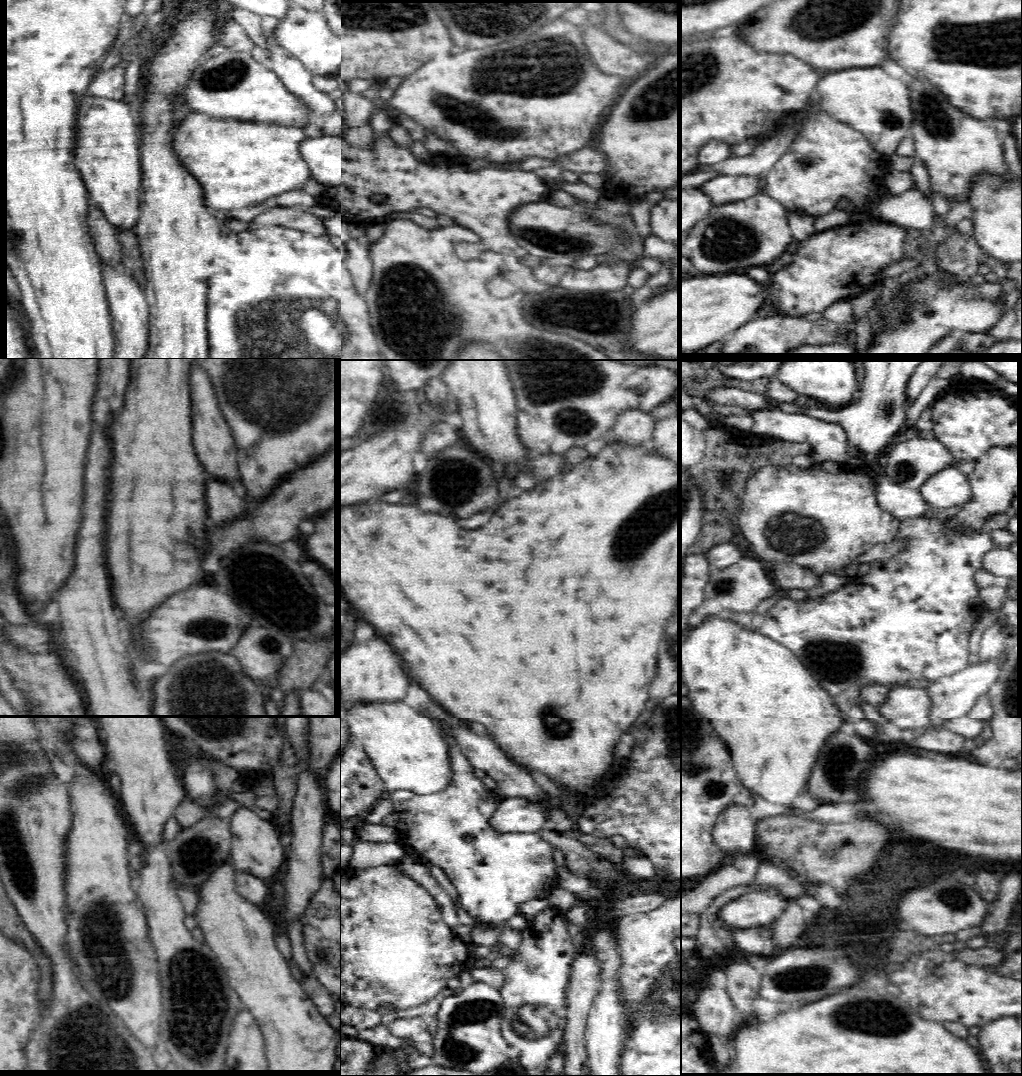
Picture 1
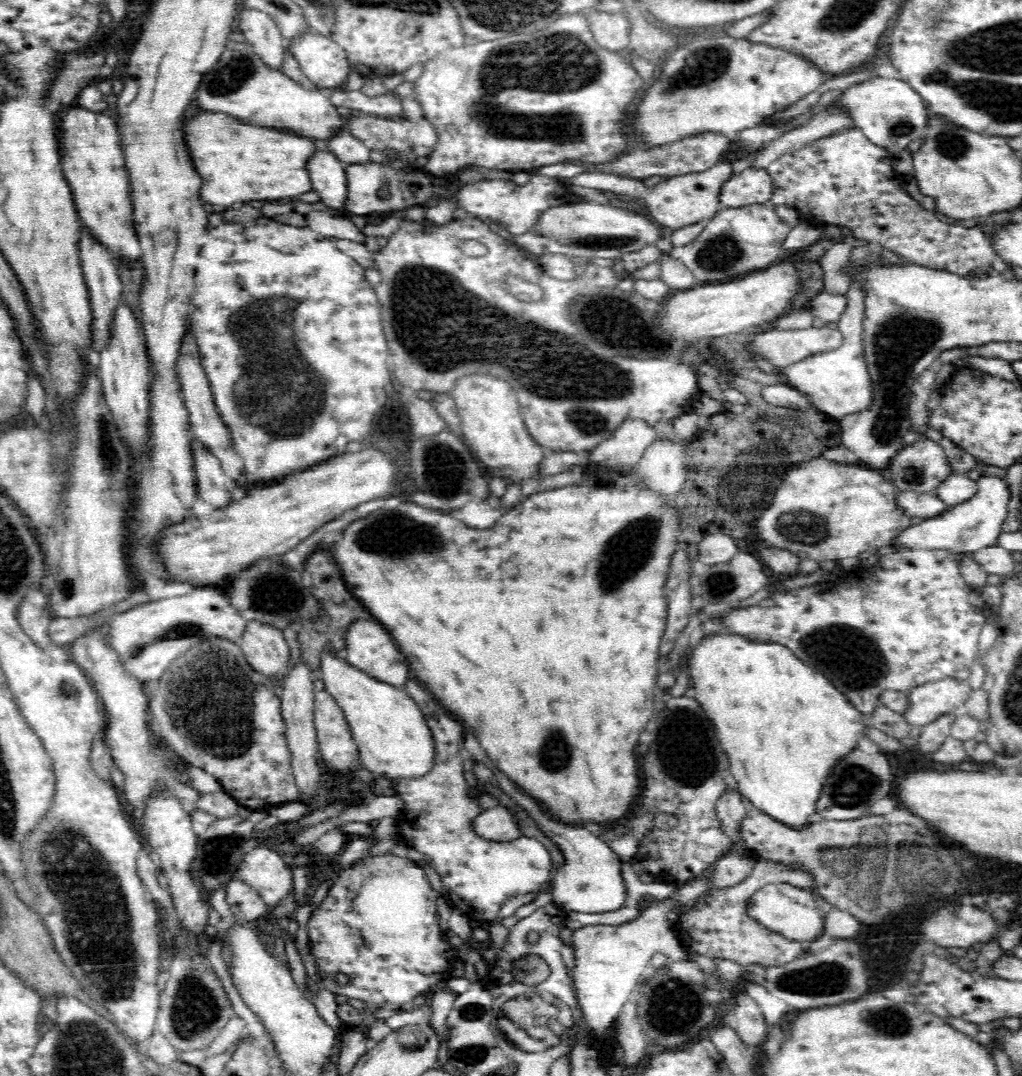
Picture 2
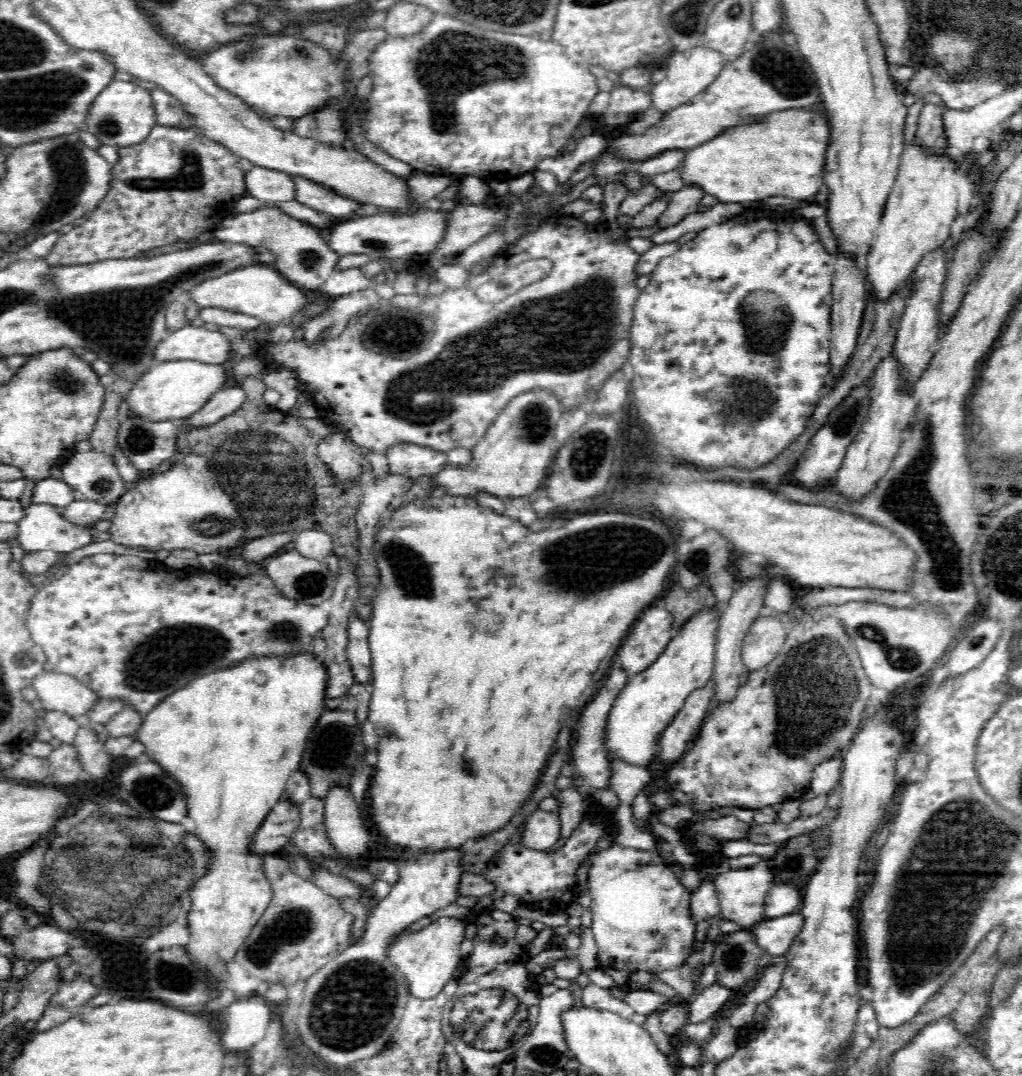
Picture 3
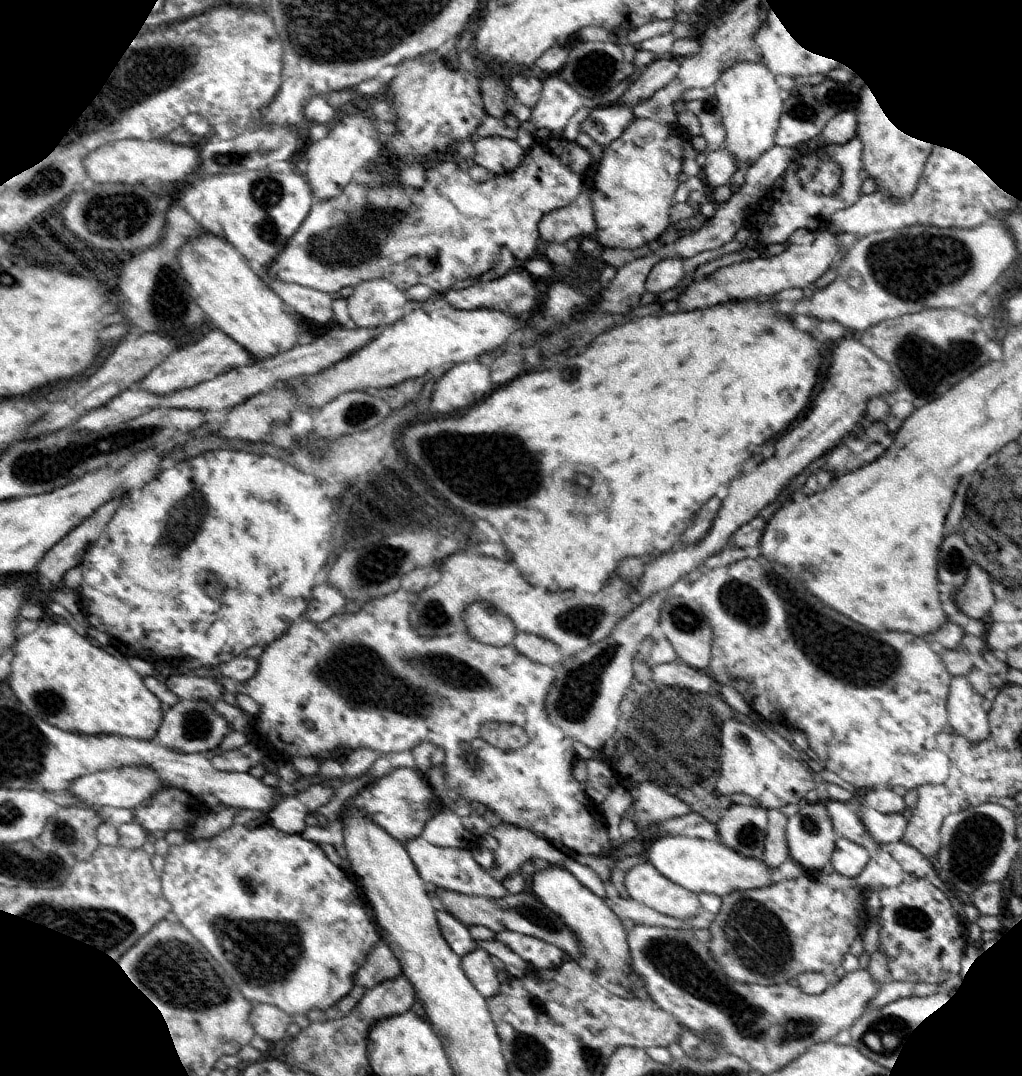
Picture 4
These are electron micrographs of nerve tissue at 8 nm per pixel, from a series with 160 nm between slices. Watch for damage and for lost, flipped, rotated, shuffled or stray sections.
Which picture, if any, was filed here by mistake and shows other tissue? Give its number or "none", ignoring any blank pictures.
none

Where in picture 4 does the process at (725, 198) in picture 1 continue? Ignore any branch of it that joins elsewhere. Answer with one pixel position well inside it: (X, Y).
(481, 972)

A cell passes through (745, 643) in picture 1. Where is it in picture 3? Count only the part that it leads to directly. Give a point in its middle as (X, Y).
(232, 739)

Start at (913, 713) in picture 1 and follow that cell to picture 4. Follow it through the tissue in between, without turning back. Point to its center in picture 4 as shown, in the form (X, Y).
(967, 716)

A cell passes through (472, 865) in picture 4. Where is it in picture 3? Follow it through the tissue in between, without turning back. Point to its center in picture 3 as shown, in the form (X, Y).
(404, 236)

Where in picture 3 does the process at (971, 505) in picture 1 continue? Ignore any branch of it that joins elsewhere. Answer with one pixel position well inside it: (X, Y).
(42, 528)

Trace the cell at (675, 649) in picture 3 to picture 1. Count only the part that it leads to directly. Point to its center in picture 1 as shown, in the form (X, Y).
(409, 752)

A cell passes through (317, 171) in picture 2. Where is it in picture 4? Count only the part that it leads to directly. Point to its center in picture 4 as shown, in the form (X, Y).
(191, 689)

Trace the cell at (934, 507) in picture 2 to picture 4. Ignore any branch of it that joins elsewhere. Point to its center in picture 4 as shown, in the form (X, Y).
(848, 823)

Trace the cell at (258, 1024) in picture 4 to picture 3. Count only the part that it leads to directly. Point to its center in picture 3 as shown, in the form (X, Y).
(403, 20)

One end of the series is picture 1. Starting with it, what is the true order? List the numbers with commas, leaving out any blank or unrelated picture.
1, 2, 3, 4

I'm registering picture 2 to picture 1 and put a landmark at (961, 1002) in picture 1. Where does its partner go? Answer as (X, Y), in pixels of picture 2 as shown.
(962, 1005)

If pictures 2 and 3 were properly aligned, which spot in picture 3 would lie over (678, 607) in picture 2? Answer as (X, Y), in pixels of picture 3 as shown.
(343, 607)

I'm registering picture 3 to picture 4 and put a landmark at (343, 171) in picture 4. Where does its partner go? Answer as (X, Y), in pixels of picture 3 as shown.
(868, 723)

